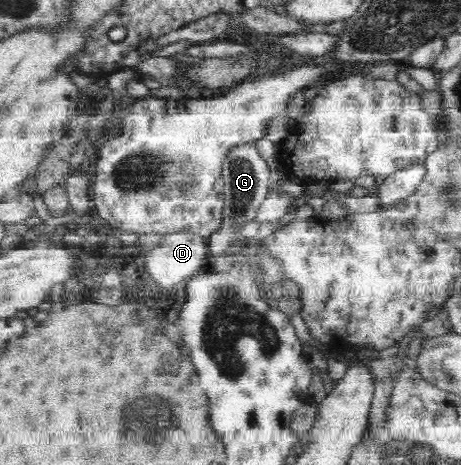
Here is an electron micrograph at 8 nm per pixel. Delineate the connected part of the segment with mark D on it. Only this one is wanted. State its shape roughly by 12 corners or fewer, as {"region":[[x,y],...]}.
{"region":[[166,234],[147,255],[146,271],[161,287],[208,269],[206,238]]}

